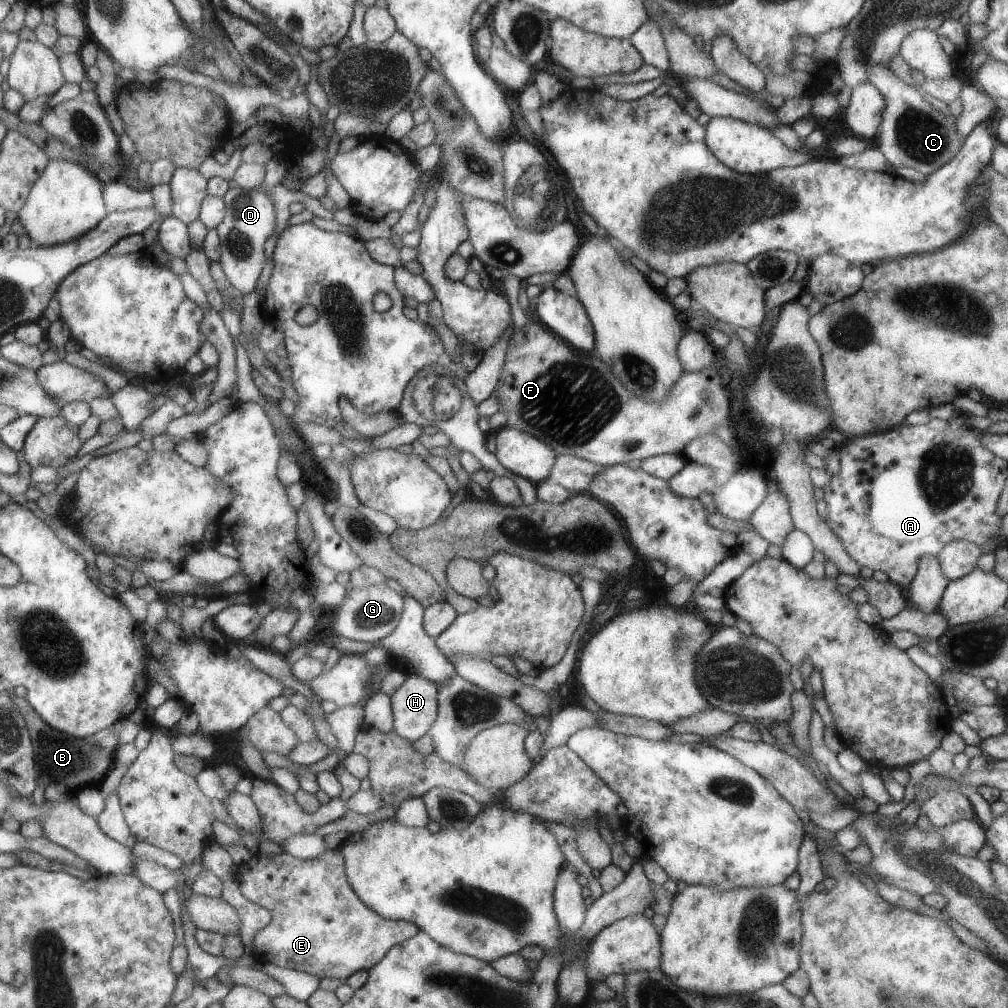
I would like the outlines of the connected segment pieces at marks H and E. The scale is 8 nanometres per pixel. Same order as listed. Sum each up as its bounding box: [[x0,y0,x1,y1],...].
[[390,673,438,743],[234,848,420,981]]

